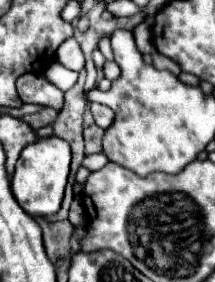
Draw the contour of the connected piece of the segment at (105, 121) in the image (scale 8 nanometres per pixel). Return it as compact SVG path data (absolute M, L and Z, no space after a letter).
M92 102L92 116L94 116L94 122L96 122L100 128L108 128L108 126L112 124L112 120L114 120L114 112L108 110L108 108L102 106L102 104L96 104L96 102Z

